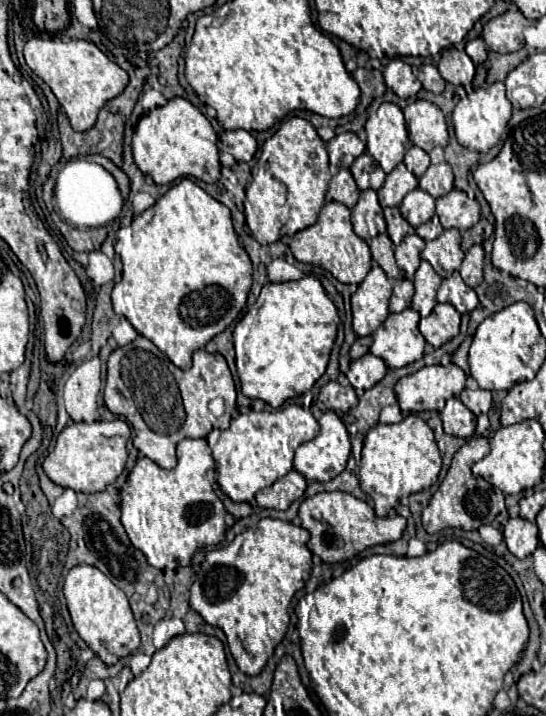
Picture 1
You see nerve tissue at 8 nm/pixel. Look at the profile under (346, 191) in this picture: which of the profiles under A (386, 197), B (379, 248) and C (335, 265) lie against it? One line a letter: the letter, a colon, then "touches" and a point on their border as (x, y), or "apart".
A: apart
B: apart
C: touches (340, 203)

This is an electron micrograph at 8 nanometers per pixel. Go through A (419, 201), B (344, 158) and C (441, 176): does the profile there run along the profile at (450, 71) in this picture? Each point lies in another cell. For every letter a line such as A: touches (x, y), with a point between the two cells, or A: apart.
A: apart
B: apart
C: apart

